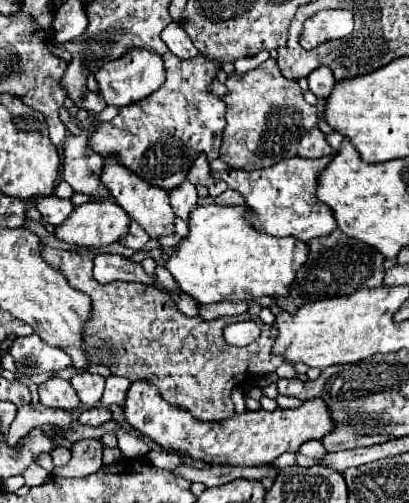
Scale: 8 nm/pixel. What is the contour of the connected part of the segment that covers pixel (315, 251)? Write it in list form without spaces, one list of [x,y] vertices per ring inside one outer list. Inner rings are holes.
[[[339,229],[329,233],[327,237],[311,239],[307,245],[309,245],[307,263],[297,271],[295,281],[291,283],[289,295],[275,299],[275,303],[283,311],[295,313],[305,303],[351,295],[363,287],[381,287],[385,277],[385,267],[383,267],[385,257],[375,247],[369,247],[363,241],[355,241],[347,237],[345,233],[339,233]]]

